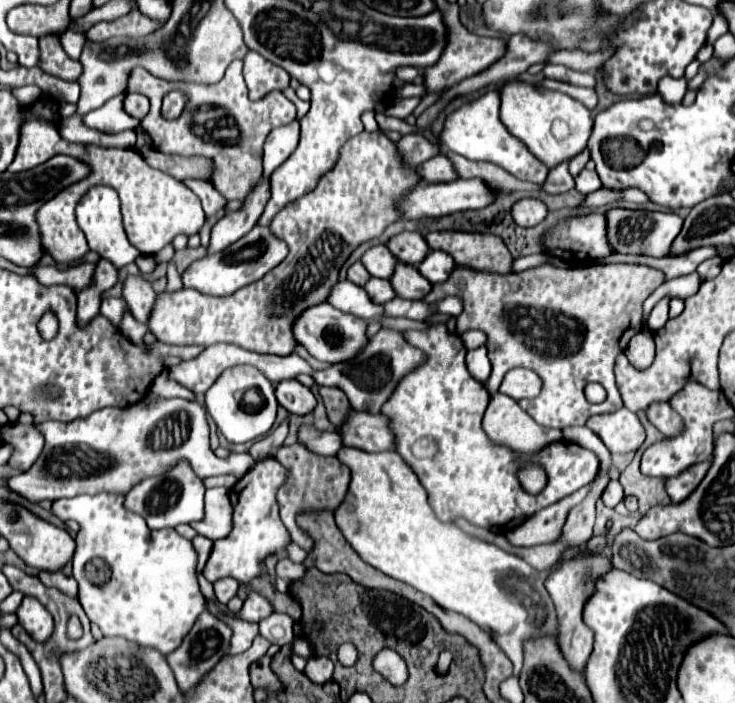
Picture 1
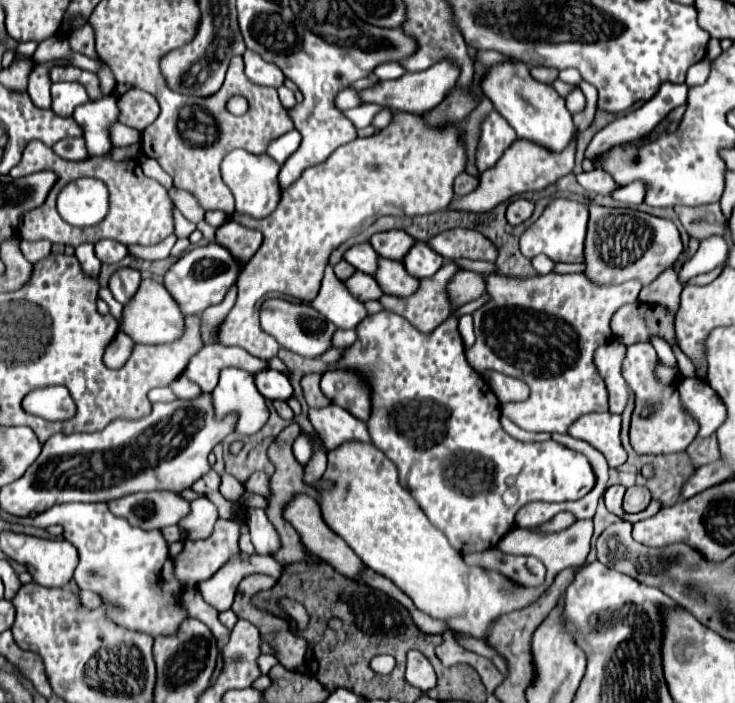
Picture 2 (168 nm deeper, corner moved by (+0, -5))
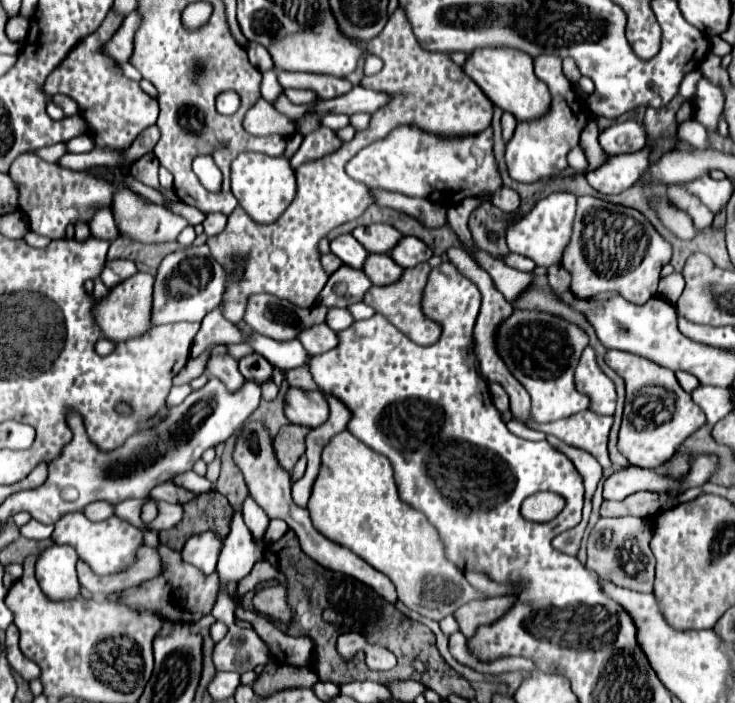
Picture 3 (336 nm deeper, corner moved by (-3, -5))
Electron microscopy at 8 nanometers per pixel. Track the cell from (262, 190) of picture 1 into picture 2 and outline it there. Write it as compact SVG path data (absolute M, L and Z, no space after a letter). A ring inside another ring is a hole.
M242 148L232 150L220 164L222 180L230 188L234 200L236 200L236 210L250 214L252 218L266 218L272 214L280 202L282 188L278 184L278 172L280 164L276 164L268 154L250 154Z

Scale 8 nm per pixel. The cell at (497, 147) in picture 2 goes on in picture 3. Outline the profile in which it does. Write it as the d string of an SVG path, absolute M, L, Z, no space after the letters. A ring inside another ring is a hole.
M503 112L503 118L501 118L501 130L503 130L503 142L507 144L515 132L515 126L517 126L517 120L509 114L509 112Z

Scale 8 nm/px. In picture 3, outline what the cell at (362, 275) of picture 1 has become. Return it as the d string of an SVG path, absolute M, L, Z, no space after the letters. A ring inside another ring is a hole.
M323 254L323 256L321 256L321 264L323 264L325 272L329 272L329 274L337 272L337 270L343 266L343 262L341 262L335 254Z

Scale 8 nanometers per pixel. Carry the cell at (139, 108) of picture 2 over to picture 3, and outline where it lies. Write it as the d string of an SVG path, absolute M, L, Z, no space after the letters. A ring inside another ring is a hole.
M109 12L103 24L91 36L81 40L45 80L47 94L65 94L79 104L79 114L87 120L89 132L93 134L97 146L117 150L127 148L145 128L153 126L159 114L157 100L145 94L137 82L121 76L113 60L101 54L101 46L113 36L119 24L119 16Z

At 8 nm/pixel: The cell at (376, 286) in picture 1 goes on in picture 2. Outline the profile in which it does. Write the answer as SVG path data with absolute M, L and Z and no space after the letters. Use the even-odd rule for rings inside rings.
M358 270L350 278L344 280L344 286L348 288L348 292L354 298L358 298L362 302L366 302L366 300L378 300L382 296L380 286L376 284L376 280L372 276L364 274L364 272L358 272Z

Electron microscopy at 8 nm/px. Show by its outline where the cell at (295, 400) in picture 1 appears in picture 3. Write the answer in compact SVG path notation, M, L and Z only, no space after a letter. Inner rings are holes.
M251 354L241 358L239 370L247 380L255 380L257 384L273 380L273 366L261 354Z

